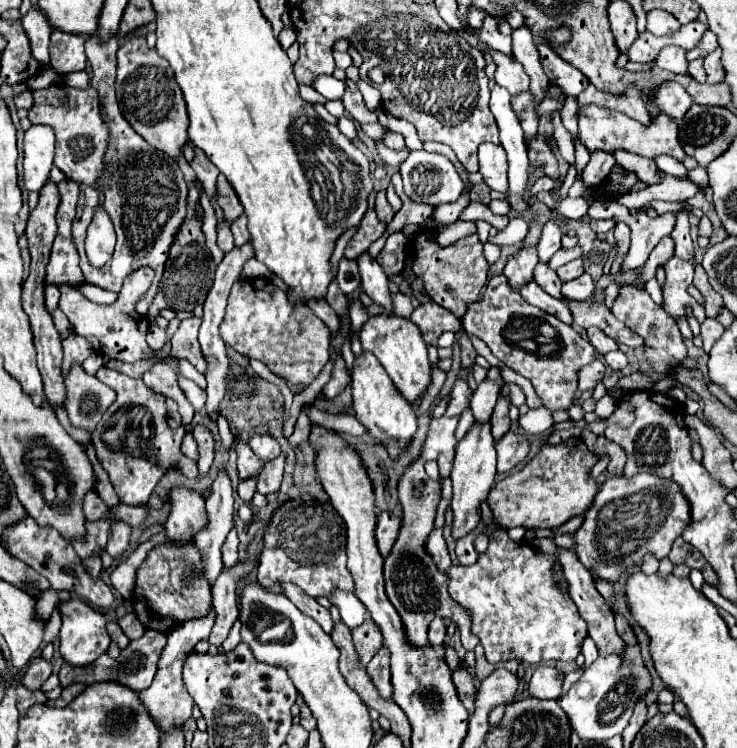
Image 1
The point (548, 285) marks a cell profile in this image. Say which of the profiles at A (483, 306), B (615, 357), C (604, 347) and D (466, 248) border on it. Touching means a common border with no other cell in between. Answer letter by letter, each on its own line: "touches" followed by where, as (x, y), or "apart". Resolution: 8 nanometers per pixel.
A: apart
B: apart
C: apart
D: apart

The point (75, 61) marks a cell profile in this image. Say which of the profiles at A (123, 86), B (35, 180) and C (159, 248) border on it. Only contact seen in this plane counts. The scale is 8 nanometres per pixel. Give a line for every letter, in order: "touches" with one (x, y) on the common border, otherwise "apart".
A: apart
B: apart
C: touches (84, 51)

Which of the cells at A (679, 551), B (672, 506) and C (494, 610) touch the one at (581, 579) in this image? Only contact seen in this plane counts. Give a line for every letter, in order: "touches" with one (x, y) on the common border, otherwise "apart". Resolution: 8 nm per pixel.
A: apart
B: touches (582, 563)
C: touches (578, 610)

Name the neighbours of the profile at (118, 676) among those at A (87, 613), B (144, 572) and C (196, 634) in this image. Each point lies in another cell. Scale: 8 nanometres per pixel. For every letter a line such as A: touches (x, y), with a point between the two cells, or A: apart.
A: touches (87, 664)
B: touches (156, 630)
C: touches (156, 665)

